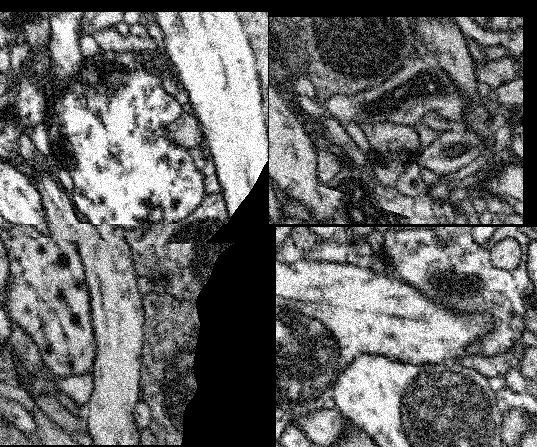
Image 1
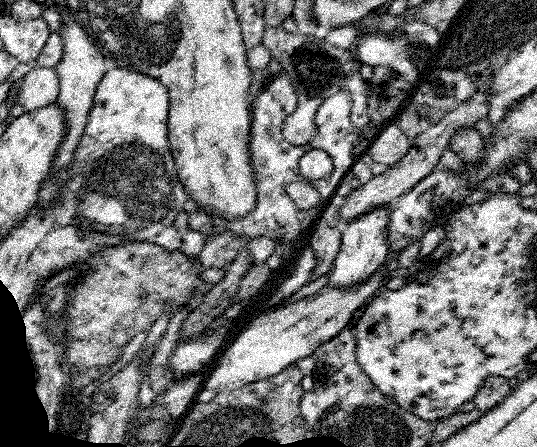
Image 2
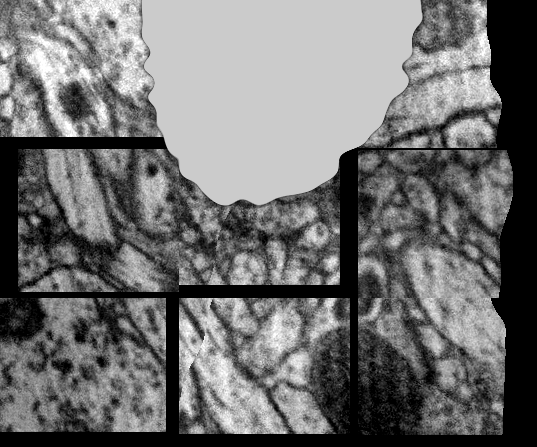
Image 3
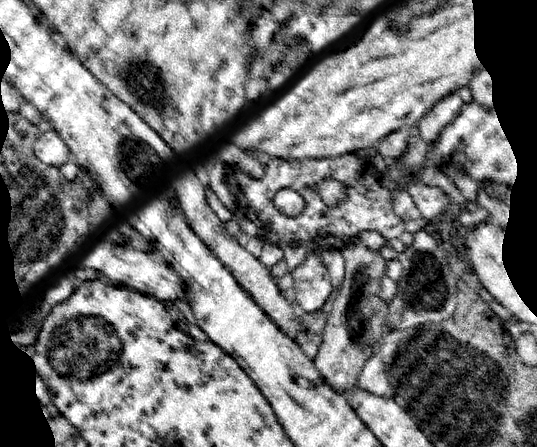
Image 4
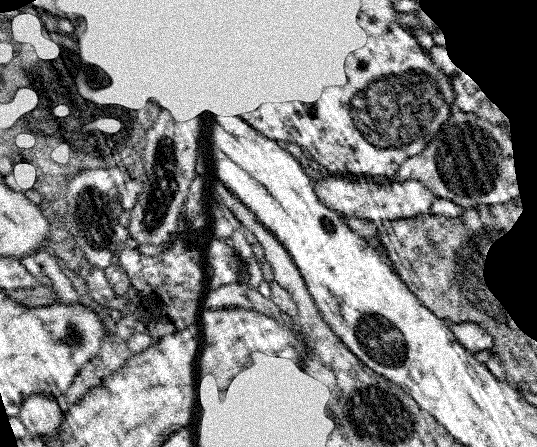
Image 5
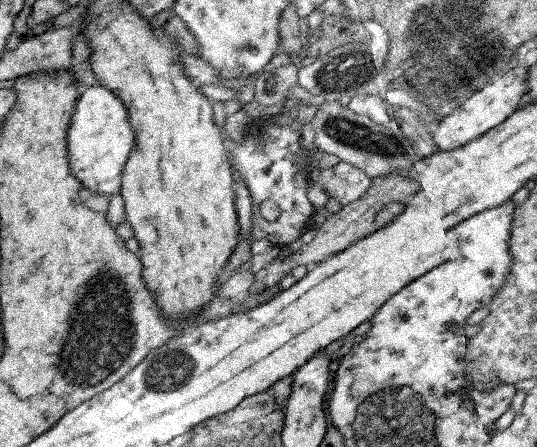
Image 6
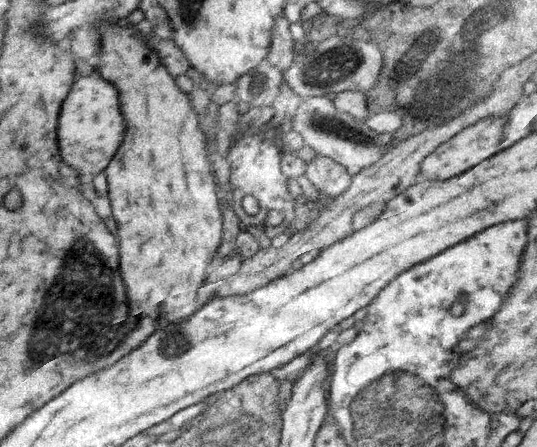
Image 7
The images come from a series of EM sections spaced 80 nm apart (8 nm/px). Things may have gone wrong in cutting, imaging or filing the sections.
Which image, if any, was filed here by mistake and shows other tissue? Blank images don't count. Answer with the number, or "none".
none

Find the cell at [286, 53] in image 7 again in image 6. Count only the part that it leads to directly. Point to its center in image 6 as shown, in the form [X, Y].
[290, 37]

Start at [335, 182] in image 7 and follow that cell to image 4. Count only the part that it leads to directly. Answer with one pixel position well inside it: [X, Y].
[310, 279]

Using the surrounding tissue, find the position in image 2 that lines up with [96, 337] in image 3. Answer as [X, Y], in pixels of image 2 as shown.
[432, 285]

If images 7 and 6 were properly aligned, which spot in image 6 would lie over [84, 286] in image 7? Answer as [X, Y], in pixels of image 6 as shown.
[106, 297]

